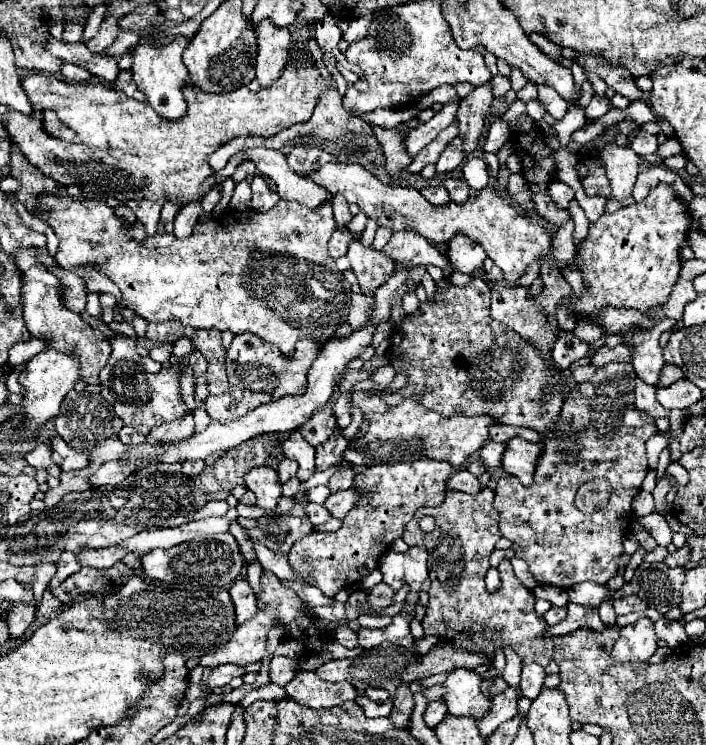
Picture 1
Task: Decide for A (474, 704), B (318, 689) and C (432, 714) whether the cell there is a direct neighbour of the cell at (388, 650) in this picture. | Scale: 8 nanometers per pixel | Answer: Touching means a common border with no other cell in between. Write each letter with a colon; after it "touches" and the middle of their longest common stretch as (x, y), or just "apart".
A: touches (458, 667)
B: touches (337, 681)
C: apart

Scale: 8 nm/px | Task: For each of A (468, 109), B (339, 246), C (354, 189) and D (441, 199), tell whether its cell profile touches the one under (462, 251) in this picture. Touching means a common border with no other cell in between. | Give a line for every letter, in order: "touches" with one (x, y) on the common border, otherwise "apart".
A: apart
B: apart
C: touches (472, 241)
D: apart

